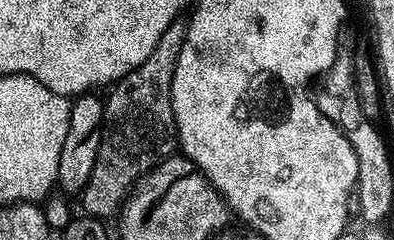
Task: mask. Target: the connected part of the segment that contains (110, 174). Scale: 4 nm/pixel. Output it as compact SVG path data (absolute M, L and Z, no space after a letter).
M178 18L159 38L155 50L147 54L142 64L135 66L122 80L112 85L110 96L104 97L105 115L101 125L101 145L79 199L86 213L106 218L120 209L134 184L146 176L166 156L174 155L178 147L177 123L171 102L171 82L175 78L175 62L183 50L184 19Z

